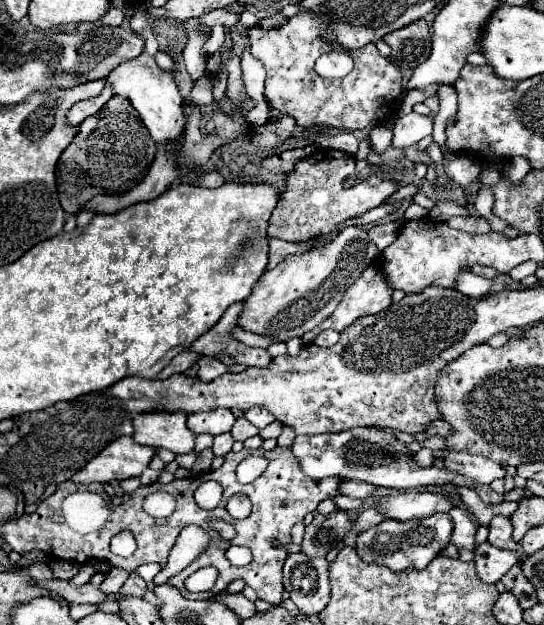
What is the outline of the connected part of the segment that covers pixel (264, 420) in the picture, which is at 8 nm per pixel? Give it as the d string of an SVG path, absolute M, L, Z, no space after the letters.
M252 407L252 409L246 411L246 419L252 425L256 425L258 429L262 429L262 427L266 427L274 421L274 415L270 415L270 411L266 411L264 407Z

